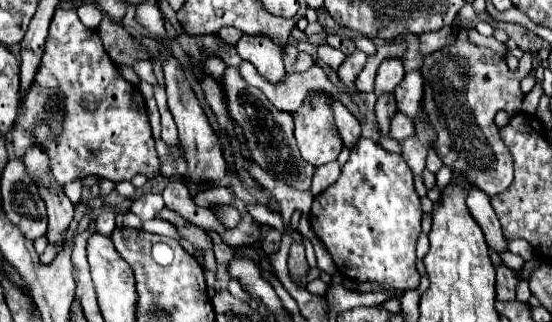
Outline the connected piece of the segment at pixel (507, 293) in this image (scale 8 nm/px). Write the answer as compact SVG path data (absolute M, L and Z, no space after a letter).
M490 253L494 269L496 269L496 299L498 301L512 301L516 299L516 277L514 273L502 263L498 253Z

